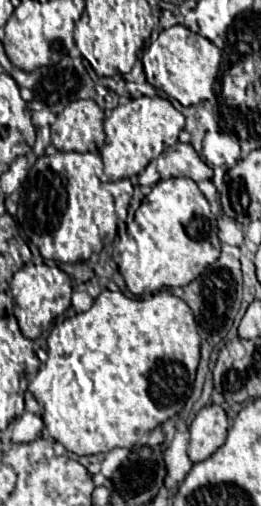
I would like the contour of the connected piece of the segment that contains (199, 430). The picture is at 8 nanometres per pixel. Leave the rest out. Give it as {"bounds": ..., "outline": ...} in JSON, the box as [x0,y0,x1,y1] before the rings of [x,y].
{"bounds":[188,404,228,462],"outline":[[[210,404],[204,406],[190,424],[190,444],[188,456],[192,462],[206,460],[214,454],[224,442],[228,432],[228,416],[222,406]]]}

